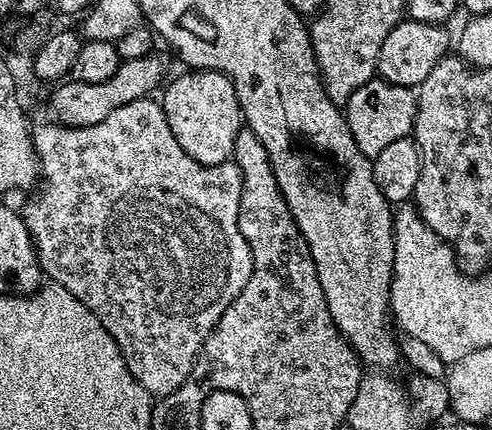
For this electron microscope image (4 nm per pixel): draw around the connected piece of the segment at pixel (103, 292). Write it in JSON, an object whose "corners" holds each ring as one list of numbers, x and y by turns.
{"corners":[[146,98,146,99,144,99,144,100,136,100,136,101,135,101,135,102,127,102,127,106,119,106,119,110,111,110,111,114,107,114,107,118,103,118,103,122,95,122,95,123,94,123,94,124,92,124,92,125,91,125,91,126,83,126,83,127,82,127,82,128,67,128,67,127,65,127,65,125,63,125,63,124,58,124,58,123,56,123,56,122,48,122,48,123,49,123,49,124,45,124,45,125,43,125,43,126,42,126,42,128,41,128,41,129,39,129,39,130,38,130,38,132,37,132,37,129,36,129,36,131,34,131,34,132,33,132,33,133,32,133,32,138,33,138,33,142,34,142,34,145,35,145,35,147,36,147,36,149,37,149,37,154,38,154,38,157,39,157,39,172,40,172,40,175,41,175,41,176,42,176,42,177,43,177,43,184,44,184,44,180,45,180,45,189,43,189,43,190,42,190,42,192,41,192,41,193,39,193,39,194,38,194,38,196,33,196,33,197,31,197,31,198,30,198,30,200,29,200,29,201,27,201,27,202,26,202,26,204,25,204,25,208,24,208,24,207,22,207,22,208,21,208,21,209,20,209,20,214,21,214,21,216,22,216,22,217,23,217,23,218,24,218,24,220,25,220,25,225,26,225,26,226,27,226,27,230,28,230,28,231,29,231,29,233,30,233,30,234,31,234,31,238,32,238,32,239,33,239,33,245,34,245,34,246,35,246,35,247,36,247,36,248,37,248,37,260,38,260,38,261,40,261,40,263,41,263,41,271,42,271,42,273,44,273,44,275,45,275,45,276,46,276,46,277,48,277,48,279,49,279,49,280,50,280,50,281,52,281,52,283,55,283,55,284,58,284,58,285,59,285,59,286,63,286,63,287,64,287,64,288,66,288,66,289,67,289,67,290,71,290,71,294,75,294,75,298,79,298,79,302,83,302,83,306,87,306,87,307,88,307,88,308,90,308,90,310,91,310,91,311,92,311,92,312,93,312,93,313,95,313,95,314,96,314,96,315,97,315,97,317,98,317,98,318,99,318,99,320,100,320,100,321,101,321,101,322,102,322,102,324,103,324,103,326,104,326,104,327,105,327,105,329,106,329,106,330,107,330,107,332,108,332,108,333,109,333,109,334,111,334,111,336,112,336,112,338,114,338,114,340,115,340,115,342,116,342,116,343,117,343,117,345,118,345,118,346,119,346,119,348,120,348,120,350,121,350,121,353,122,353,122,355,123,355,123,356,124,356,124,358,125,358,125,361,126,361,126,362,127,362,127,366,128,366,128,367,129,367,129,369,130,369,130,370,131,370,131,374,132,374,132,375,133,375,133,376,134,376,134,377,135,377,135,379,137,379,137,381,138,381,138,382,139,382,139,386,143,386,143,387,144,387,144,388,145,388,145,389,146,389,146,390,147,390,147,391,149,391,149,395,150,395,150,396,152,396,152,397,154,397,154,398,160,398,160,397,163,397,163,396,166,396,166,395,167,395,167,394,171,394,171,393,172,393,172,392,174,392,174,391,175,391,175,390,179,390,179,386,183,386,183,382,184,382,184,381,185,381,185,380,188,380,188,379,189,379,189,375,190,375,190,374,191,374,191,370,192,370,192,369,193,369,193,367,194,367,194,366,195,366,195,362,196,362,196,361,197,361,197,356,198,356,198,354,200,354,200,353,201,353,201,348,202,348,202,347,203,347,203,345,204,345,204,344,205,344,205,340,206,340,206,339,207,339,207,338,208,338,208,336,209,336,209,335,211,335,211,333,212,333,212,332,213,332,213,328,214,328,214,327,215,327,215,326,216,326,216,325,217,325,217,323,218,323,218,322,219,322,219,318,223,318,223,310,227,310,227,306,231,306,231,302,235,302,235,298,236,298,236,297,237,297,237,295,238,295,238,294,240,294,240,293,241,293,241,291,242,291,242,290,243,290,243,286,247,286,247,278,251,278,251,270,252,270,252,269,253,269,253,255,252,255,252,254,251,254,251,250,250,250,250,249,249,249,249,240,248,240,248,239,247,239,247,238,243,238,243,234,242,234,242,233,241,233,241,231,240,231,240,230,239,230,239,202,240,202,240,201,241,201,241,194,242,194,242,184,243,184,243,178,242,178,242,177,241,177,241,167,239,167,239,166,238,166,238,164,237,164,237,163,235,163,235,162,226,162,226,163,223,163,223,164,200,164,200,163,199,163,199,162,195,162,195,158,191,158,191,154,187,154,187,150,183,150,183,146,179,146,179,142,175,142,175,134,171,134,171,126,167,126,167,118,166,118,166,117,165,117,165,112,164,112,164,111,163,111,163,109,161,109,161,106,160,106,160,103,158,103,158,101,157,101,157,100,156,100,156,99,154,99,154,100,153,100,153,98]]}

